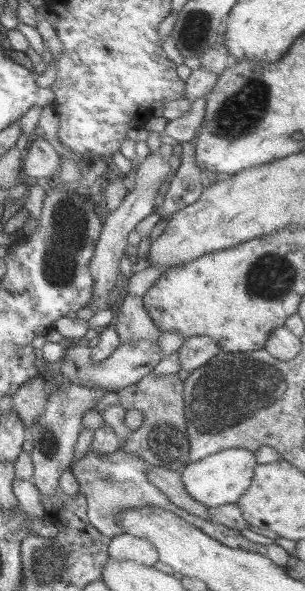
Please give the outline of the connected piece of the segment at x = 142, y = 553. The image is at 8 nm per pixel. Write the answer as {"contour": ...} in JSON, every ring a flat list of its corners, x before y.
{"contour":[[123,533,110,538,108,558,111,560,130,560,137,564,152,567,157,562,157,557,153,545,146,540]]}

